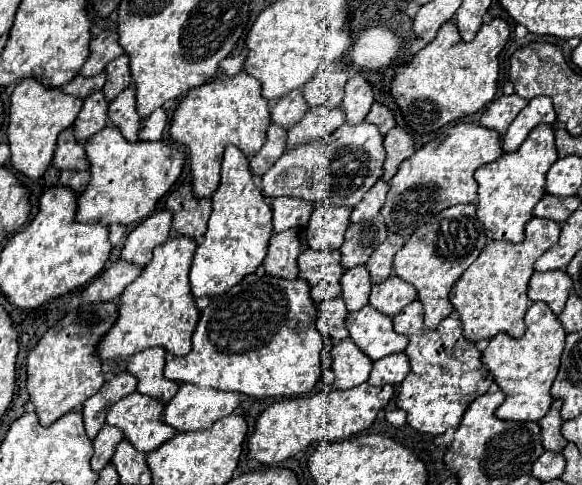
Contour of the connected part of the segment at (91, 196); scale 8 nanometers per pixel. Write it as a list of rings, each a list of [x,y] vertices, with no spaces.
[[[107,126],[85,142],[85,152],[91,162],[91,182],[79,196],[79,222],[103,222],[103,224],[135,224],[147,218],[157,202],[171,190],[179,178],[185,152],[165,140],[157,142],[127,142],[119,134],[117,126]]]

